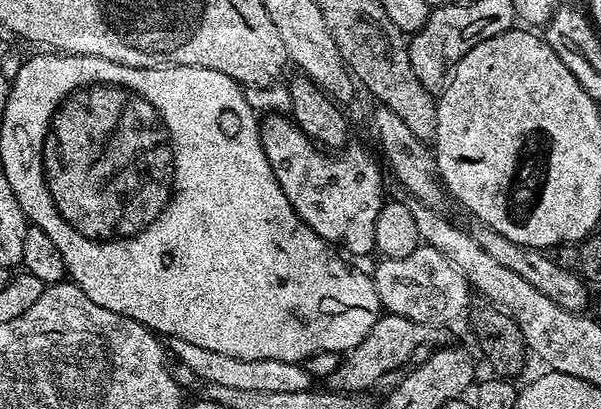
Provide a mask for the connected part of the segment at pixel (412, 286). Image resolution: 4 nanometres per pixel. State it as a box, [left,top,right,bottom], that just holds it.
[373,244,473,327]

